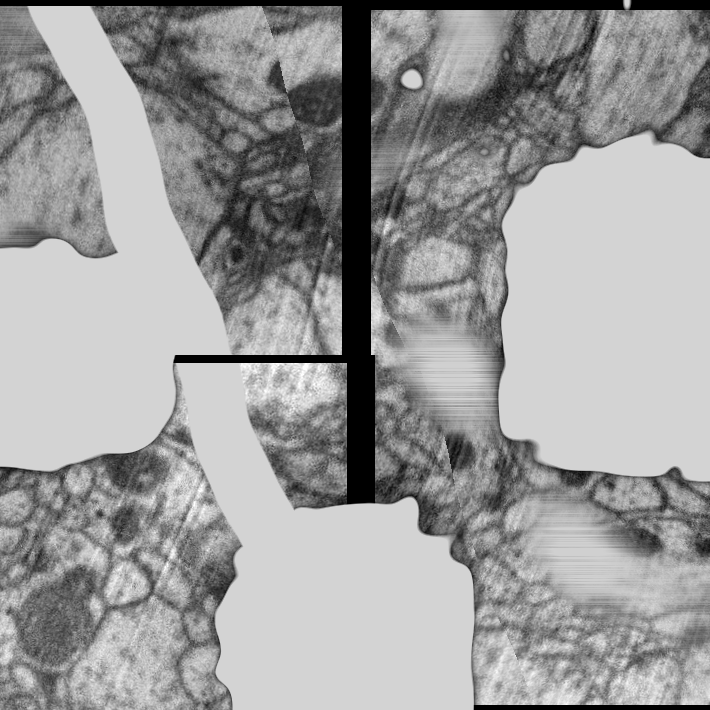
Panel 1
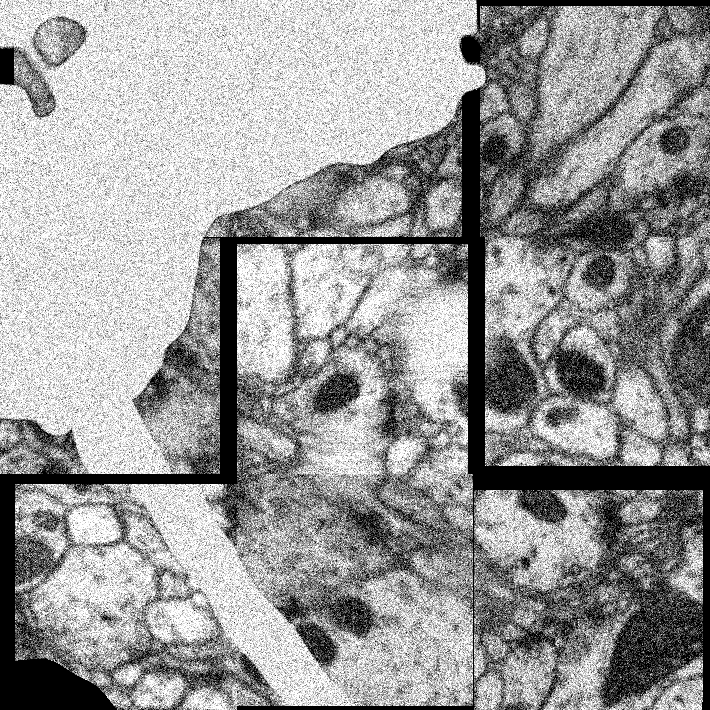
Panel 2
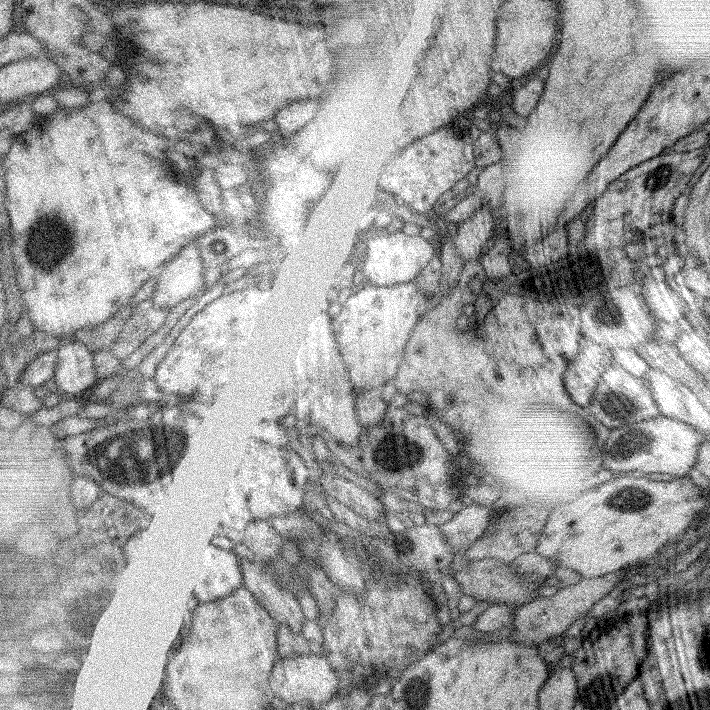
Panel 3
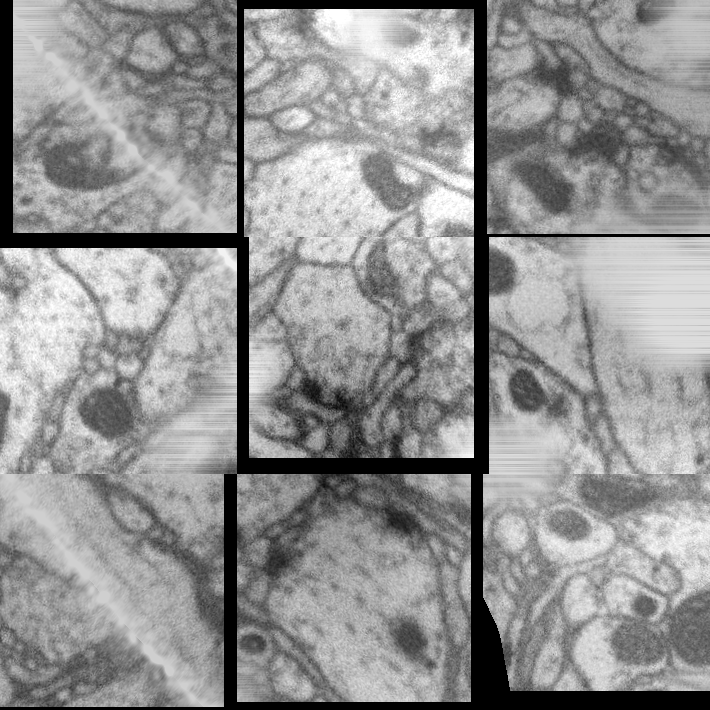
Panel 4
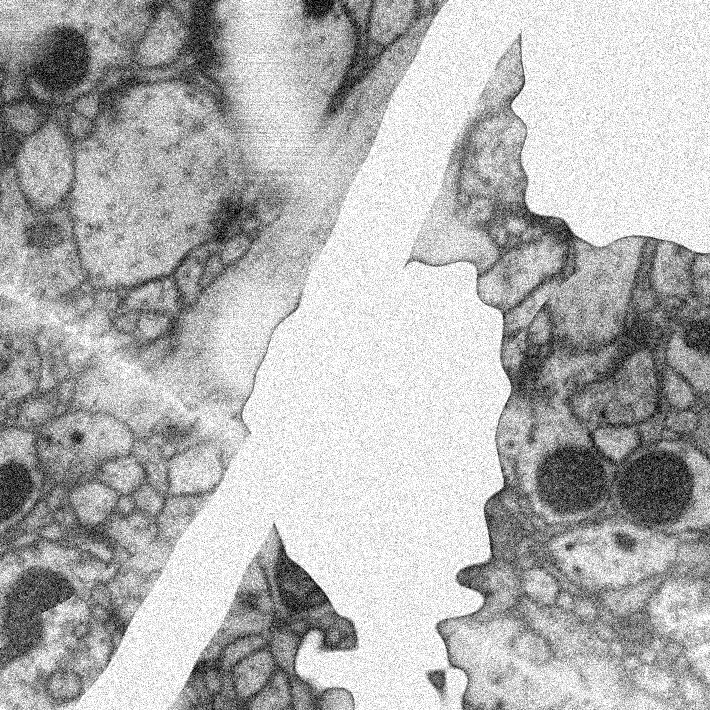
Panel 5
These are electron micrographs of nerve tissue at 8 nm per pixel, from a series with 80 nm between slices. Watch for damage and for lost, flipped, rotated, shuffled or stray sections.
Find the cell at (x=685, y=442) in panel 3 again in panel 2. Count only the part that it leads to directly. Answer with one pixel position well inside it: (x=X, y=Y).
(x=570, y=427)

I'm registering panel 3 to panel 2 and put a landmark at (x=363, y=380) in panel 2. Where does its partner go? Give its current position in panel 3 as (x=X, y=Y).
(x=419, y=442)

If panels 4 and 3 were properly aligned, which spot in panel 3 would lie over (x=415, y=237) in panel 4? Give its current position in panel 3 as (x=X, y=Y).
(x=74, y=568)

